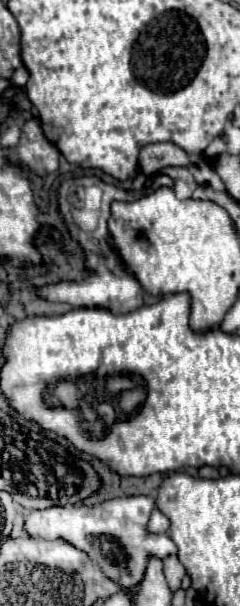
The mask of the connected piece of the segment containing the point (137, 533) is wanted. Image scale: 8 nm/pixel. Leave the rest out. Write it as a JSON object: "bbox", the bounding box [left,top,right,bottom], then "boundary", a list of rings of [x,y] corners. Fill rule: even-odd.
{"bbox":[25,497,177,587],"boundary":[[[123,497],[123,499],[113,499],[113,501],[105,501],[99,507],[85,507],[85,505],[69,505],[65,509],[61,507],[51,507],[51,509],[43,509],[43,511],[33,511],[29,513],[27,521],[25,521],[25,529],[39,539],[61,539],[71,543],[75,549],[87,553],[93,561],[97,561],[103,569],[103,573],[111,579],[121,583],[123,587],[131,587],[131,585],[139,585],[139,581],[145,579],[145,569],[149,565],[151,557],[159,557],[165,559],[171,553],[177,553],[177,547],[173,543],[173,539],[169,535],[159,535],[159,533],[151,533],[147,529],[149,517],[155,509],[155,499],[153,497]],[[99,535],[113,535],[119,543],[119,547],[125,553],[125,561],[121,561],[121,565],[113,565],[113,561],[105,559],[101,549],[95,545],[95,539]]]}

